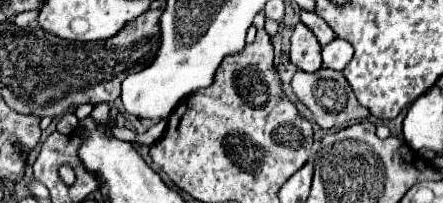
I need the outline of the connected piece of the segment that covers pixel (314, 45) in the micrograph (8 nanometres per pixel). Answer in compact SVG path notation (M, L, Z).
M303 22L295 26L289 56L293 64L305 72L317 72L321 68L321 44Z

